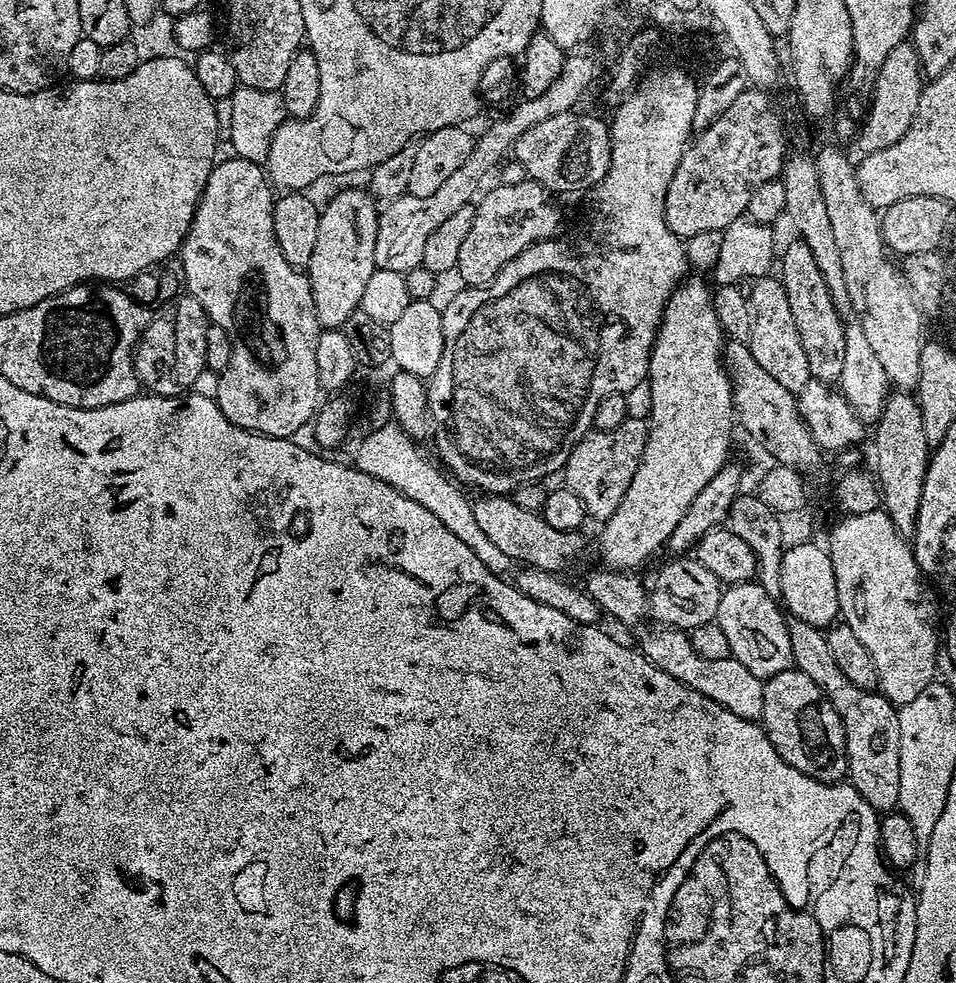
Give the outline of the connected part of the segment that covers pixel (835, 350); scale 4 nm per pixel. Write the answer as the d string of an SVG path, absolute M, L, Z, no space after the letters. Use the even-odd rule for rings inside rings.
M800 238L784 248L784 257L779 257L779 279L790 298L790 314L794 314L794 326L798 326L798 338L802 338L802 351L806 354L806 366L810 368L810 377L820 380L829 386L835 385L842 372L842 361L845 357L846 338L844 337L845 321L842 313L836 308L827 289L821 270L814 262L810 247Z

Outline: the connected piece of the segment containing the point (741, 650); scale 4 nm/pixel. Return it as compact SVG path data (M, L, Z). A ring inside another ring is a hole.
M760 583L727 585L720 593L714 623L720 627L722 634L726 634L726 642L730 642L730 655L742 662L742 666L746 666L746 670L758 679L769 680L774 674L782 674L782 670L793 667L785 613L777 597L770 595Z

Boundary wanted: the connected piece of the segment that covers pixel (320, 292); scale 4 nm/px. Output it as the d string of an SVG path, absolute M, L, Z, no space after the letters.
M344 188L328 205L320 208L318 239L314 245L314 254L310 254L306 275L314 294L314 310L318 314L321 329L343 329L346 318L350 318L350 314L357 312L360 307L370 274L377 270L374 262L374 238L378 238L378 208L375 208L377 205L373 197L361 188Z

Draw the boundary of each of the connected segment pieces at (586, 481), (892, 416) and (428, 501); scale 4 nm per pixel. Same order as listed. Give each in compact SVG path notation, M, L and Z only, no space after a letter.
M629 416L622 422L622 426L614 426L614 430L589 431L588 435L574 446L562 469L563 483L570 490L574 490L578 498L582 498L584 511L591 519L593 516L597 522L603 521L606 516L604 504L615 506L622 502L630 486L630 478L634 478L634 470L638 470L647 437L647 420Z
M896 390L889 395L881 416L874 423L876 433L872 444L876 447L876 468L874 475L880 486L882 511L894 522L898 534L905 538L915 537L916 515L922 500L922 486L930 449L926 442L926 430L922 430L922 410L915 395Z
M389 422L375 427L370 432L372 433L356 448L355 468L362 470L362 474L370 474L370 478L378 478L378 482L386 482L386 486L418 502L418 506L426 506L426 510L430 510L430 514L434 514L434 518L438 518L438 522L442 522L442 526L446 526L450 534L462 538L462 542L466 542L466 546L470 546L470 550L478 554L478 559L482 566L486 566L486 570L504 574L507 573L507 568L513 567L514 561L506 558L506 554L502 554L502 550L498 550L498 546L494 546L494 542L490 542L490 538L486 538L484 531L479 528L478 521L474 518L470 496L454 481L447 480L443 476L445 473L424 457L423 450L416 445L419 443L405 428L395 422Z

